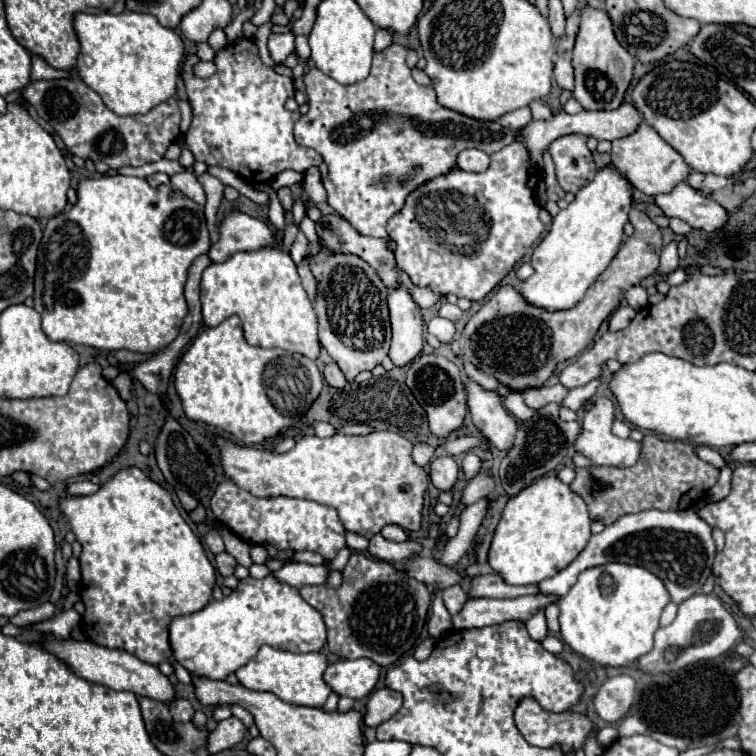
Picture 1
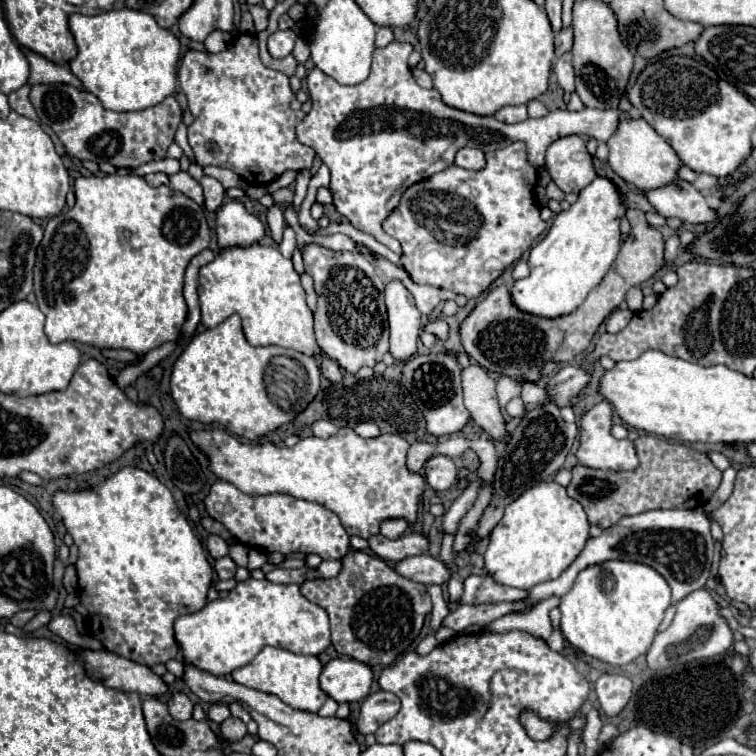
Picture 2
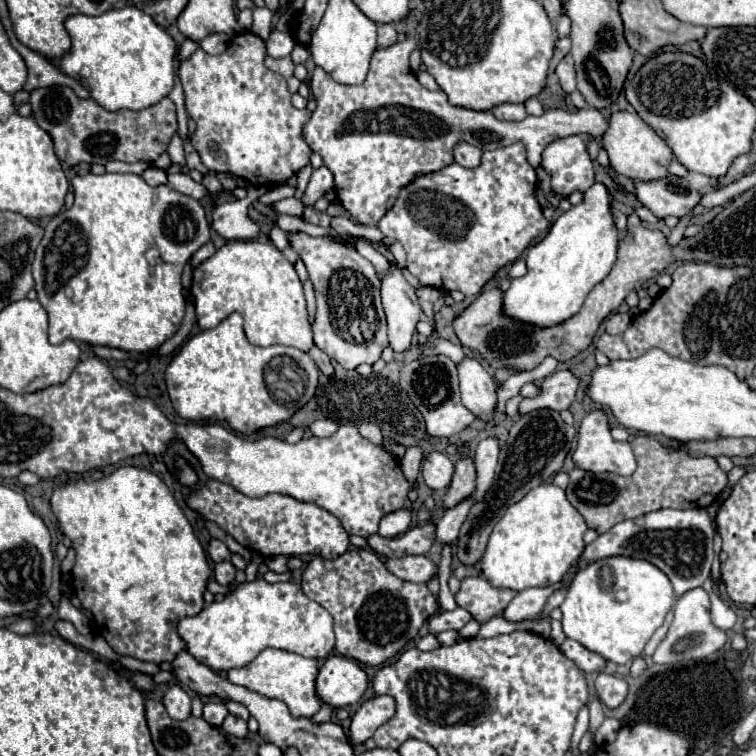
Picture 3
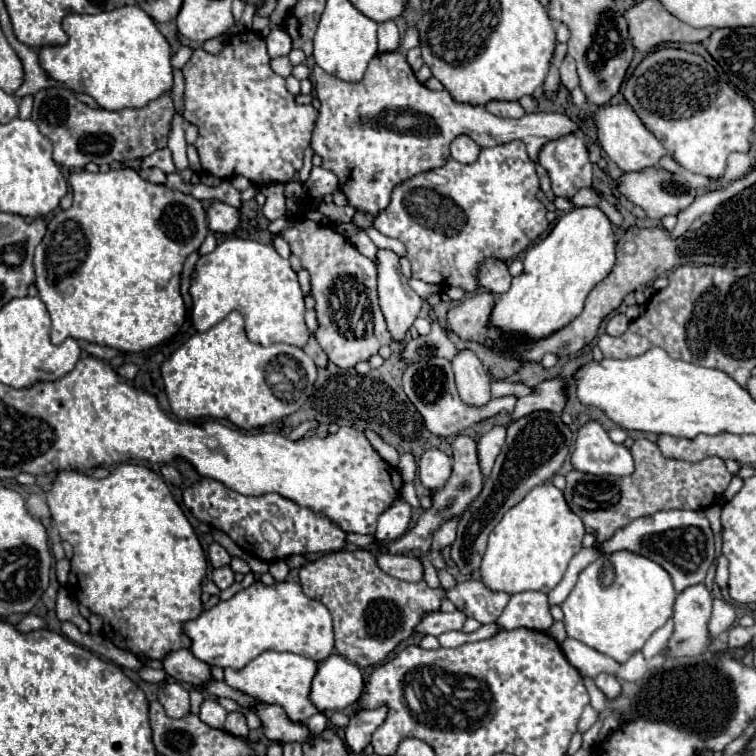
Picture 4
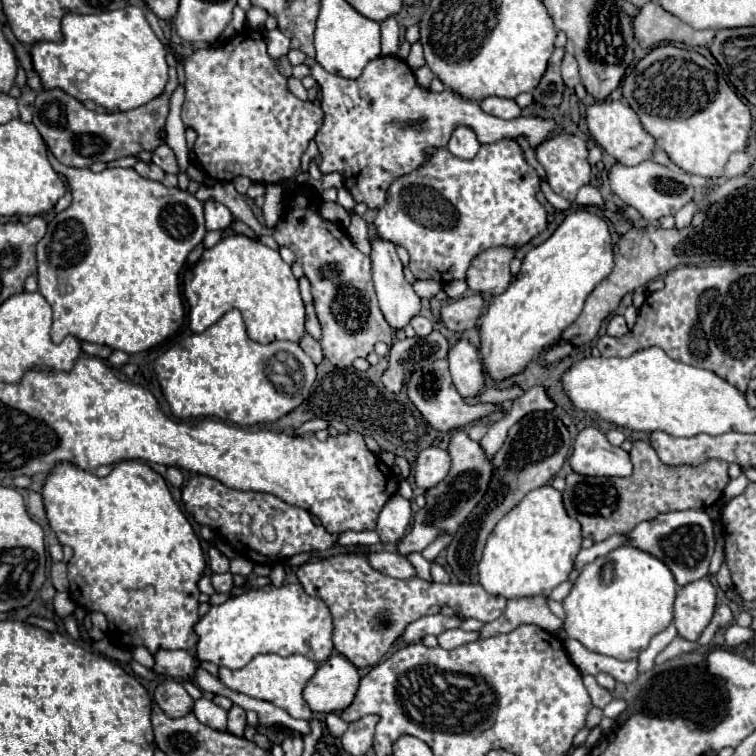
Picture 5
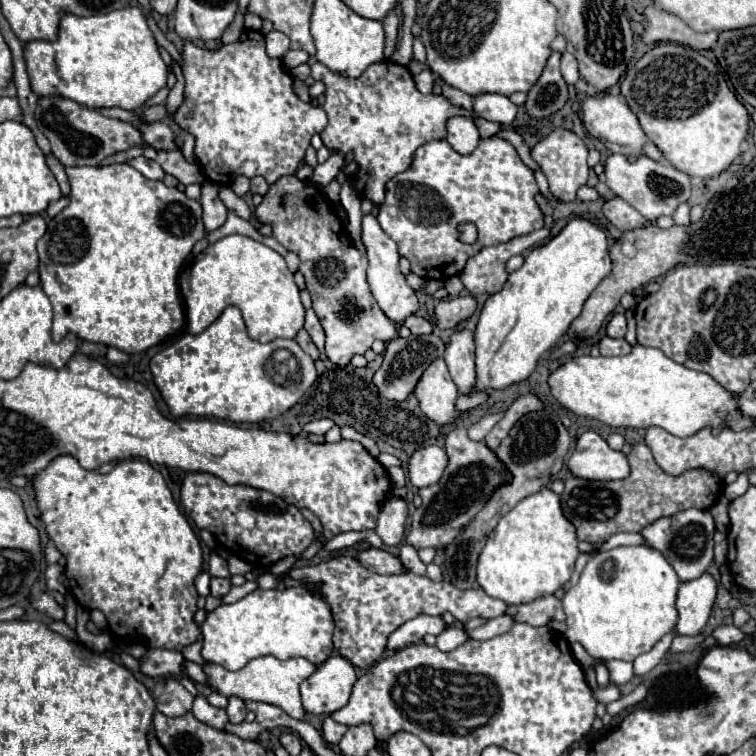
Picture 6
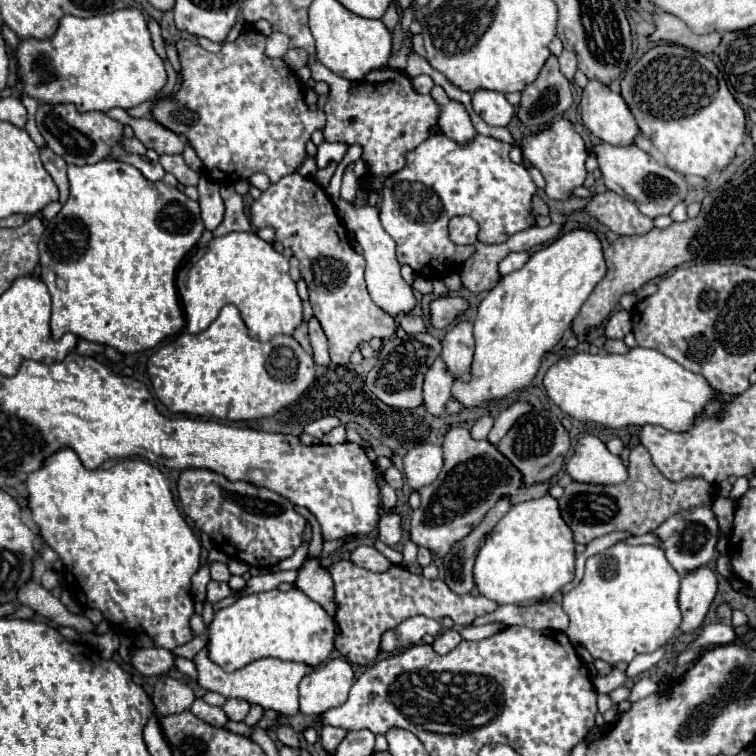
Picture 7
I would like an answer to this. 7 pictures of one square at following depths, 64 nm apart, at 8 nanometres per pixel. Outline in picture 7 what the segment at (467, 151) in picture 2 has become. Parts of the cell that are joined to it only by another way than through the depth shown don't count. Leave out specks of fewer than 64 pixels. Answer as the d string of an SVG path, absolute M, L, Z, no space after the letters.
M434 86L430 96L440 106L438 126L448 138L462 144L462 142L468 142L468 140L472 140L476 136L476 130L474 130L474 126L470 122L470 116L466 112L466 106L462 102L450 100L442 86Z

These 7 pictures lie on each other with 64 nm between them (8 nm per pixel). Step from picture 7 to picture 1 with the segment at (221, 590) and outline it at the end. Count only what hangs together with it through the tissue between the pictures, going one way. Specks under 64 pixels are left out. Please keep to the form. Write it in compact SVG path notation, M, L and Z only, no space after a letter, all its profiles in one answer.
M222 552L216 556L216 568L220 572L220 576L232 576L234 574L234 568L236 568L236 560L228 554L228 552Z

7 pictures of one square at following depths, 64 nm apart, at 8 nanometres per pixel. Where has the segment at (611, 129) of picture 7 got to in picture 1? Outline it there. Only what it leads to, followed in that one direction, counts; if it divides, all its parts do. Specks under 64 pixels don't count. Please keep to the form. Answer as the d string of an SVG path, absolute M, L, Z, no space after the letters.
M646 122L640 124L640 128L636 132L632 132L632 136L624 136L624 138L616 138L612 140L612 152L610 152L612 164L614 168L640 192L648 194L648 196L656 196L662 192L670 192L678 182L686 180L690 168L684 162L684 158L670 146L666 144L658 132L648 126Z

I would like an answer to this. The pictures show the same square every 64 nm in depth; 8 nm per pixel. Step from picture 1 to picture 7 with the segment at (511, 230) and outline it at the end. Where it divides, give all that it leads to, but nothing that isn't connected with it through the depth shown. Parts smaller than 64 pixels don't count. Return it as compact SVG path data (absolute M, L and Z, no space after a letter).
M432 134L418 148L408 152L404 168L386 178L380 206L382 226L396 242L396 258L400 264L408 264L420 276L432 274L432 278L440 278L448 266L462 264L468 256L472 256L474 246L456 246L448 238L448 220L452 216L472 216L480 226L478 240L484 244L502 244L512 234L534 226L530 200L536 194L536 186L528 170L510 160L510 148L510 144L488 136L476 136L466 144L458 144L454 140L448 140L444 134Z

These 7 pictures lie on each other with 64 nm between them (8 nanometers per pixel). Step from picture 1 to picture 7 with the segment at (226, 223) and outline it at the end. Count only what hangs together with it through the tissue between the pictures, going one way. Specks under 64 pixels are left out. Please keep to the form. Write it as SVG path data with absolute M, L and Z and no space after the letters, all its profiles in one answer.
M200 178L198 184L198 194L200 194L200 210L202 210L202 222L206 230L214 230L222 218L224 218L224 202L220 198L220 190L216 182L210 182L208 178Z

